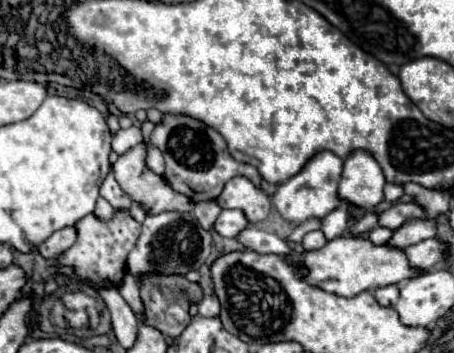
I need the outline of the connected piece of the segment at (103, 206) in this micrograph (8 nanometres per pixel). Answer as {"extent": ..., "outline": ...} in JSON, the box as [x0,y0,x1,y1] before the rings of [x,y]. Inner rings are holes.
{"extent":[95,197,115,221],"outline":[[[99,197],[97,207],[95,207],[95,215],[97,215],[101,221],[109,221],[109,217],[113,217],[113,213],[115,213],[115,209],[111,207],[111,203],[109,203],[107,199]]]}

